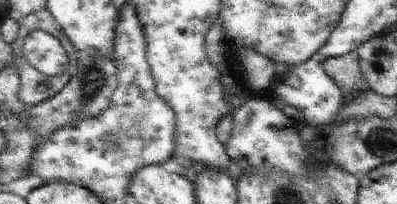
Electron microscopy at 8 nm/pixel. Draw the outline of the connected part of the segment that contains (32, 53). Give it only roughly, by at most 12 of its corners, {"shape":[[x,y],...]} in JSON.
{"shape":[[45,31],[26,33],[22,54],[41,76],[69,66],[62,44]]}

